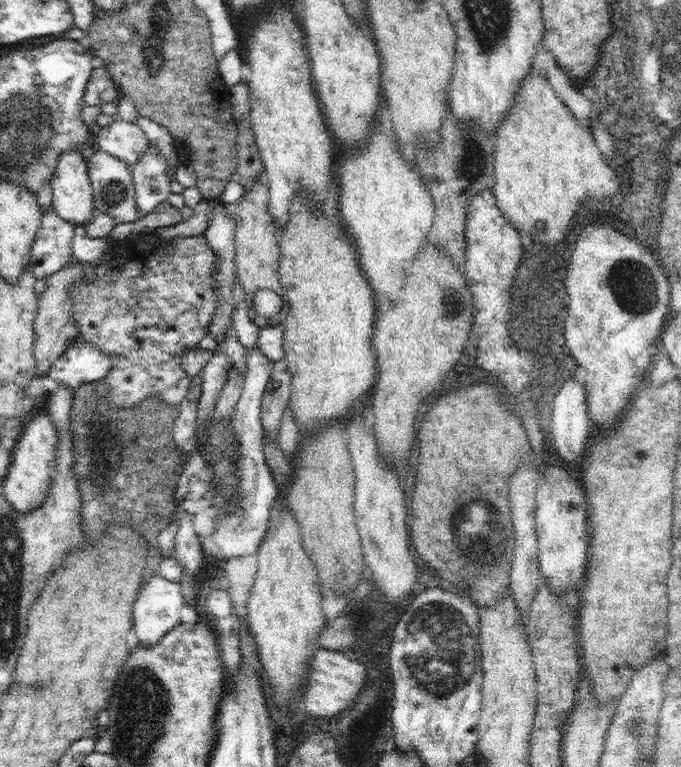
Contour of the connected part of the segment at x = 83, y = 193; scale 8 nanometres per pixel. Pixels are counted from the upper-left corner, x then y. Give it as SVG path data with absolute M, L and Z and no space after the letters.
M68 150L58 160L58 166L51 180L52 202L56 213L74 226L88 226L95 216L93 186L87 171L87 154Z

